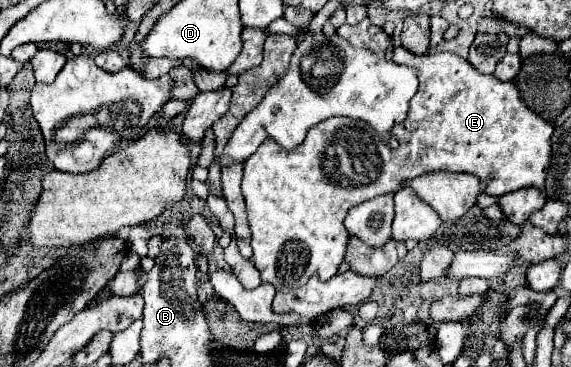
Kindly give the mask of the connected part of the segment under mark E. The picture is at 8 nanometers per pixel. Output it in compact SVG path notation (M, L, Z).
M399 45L393 49L393 61L413 67L419 77L419 91L411 99L407 119L393 131L399 141L397 149L383 143L375 129L363 121L331 117L311 127L305 141L295 151L287 151L275 145L275 141L265 141L243 163L245 175L241 187L247 203L247 221L251 227L251 261L261 273L261 281L271 283L277 291L299 289L313 275L321 281L331 279L345 257L349 241L349 233L343 227L347 211L373 197L397 193L407 179L415 179L431 171L473 173L485 181L491 177L489 189L485 189L489 195L505 195L521 187L545 187L553 125L543 121L523 103L515 83L503 83L493 75L483 75L467 59L455 53L413 55Z

